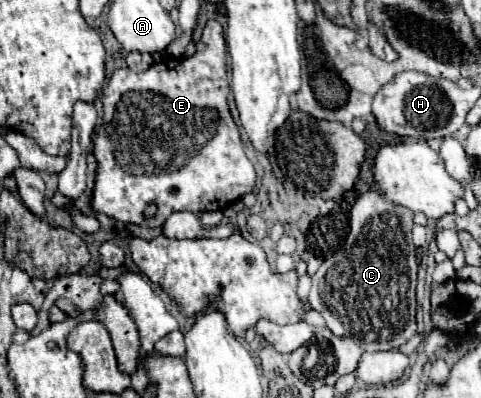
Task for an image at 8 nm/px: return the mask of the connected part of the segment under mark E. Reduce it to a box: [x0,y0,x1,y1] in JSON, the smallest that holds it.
[92,20,256,228]

